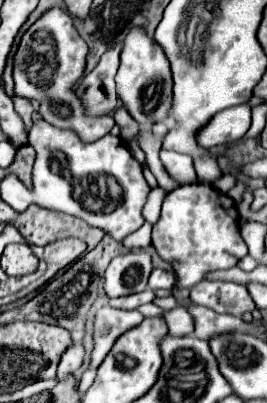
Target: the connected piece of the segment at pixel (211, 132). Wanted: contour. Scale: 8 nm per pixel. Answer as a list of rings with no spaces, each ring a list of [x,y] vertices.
[[[240,104],[218,112],[206,126],[196,132],[196,140],[202,148],[234,142],[242,138],[250,128],[250,106]]]

